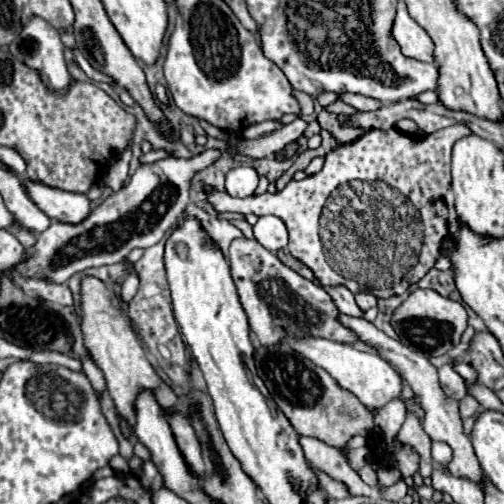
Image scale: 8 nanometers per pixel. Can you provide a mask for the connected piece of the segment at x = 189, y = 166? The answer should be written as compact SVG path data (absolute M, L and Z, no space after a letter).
M206 148L192 158L166 158L152 164L142 164L130 182L96 206L84 222L52 222L50 228L38 236L38 242L28 248L30 260L16 266L16 272L26 278L48 278L54 284L64 284L72 274L90 266L124 262L132 248L150 248L158 244L186 210L194 174L214 164L220 156L222 150Z

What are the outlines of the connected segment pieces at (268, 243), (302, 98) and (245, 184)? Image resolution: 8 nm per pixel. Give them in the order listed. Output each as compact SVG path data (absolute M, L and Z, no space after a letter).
M260 216L258 222L254 224L254 238L270 252L286 248L286 244L288 244L286 226L276 216Z
M294 92L294 98L298 100L302 114L314 114L314 102L310 96L306 96L304 92Z
M236 166L226 174L224 186L230 196L238 196L238 198L252 196L258 186L258 172L248 166Z

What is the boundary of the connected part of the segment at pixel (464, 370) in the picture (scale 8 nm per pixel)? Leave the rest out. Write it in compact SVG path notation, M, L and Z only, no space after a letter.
M460 362L460 364L454 364L454 370L466 380L466 382L476 382L476 370L466 364L466 362Z

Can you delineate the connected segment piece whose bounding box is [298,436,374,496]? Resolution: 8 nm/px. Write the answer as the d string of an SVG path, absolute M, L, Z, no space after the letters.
M298 436L298 442L302 444L306 460L314 466L330 474L334 480L340 480L348 484L352 496L374 496L374 490L354 472L340 448L328 446L318 438L308 438L308 436Z

